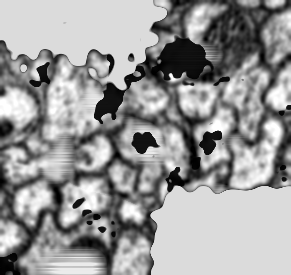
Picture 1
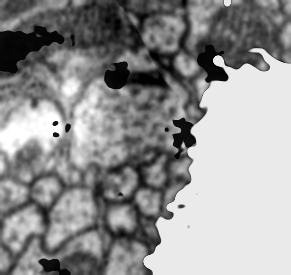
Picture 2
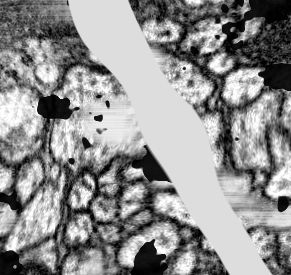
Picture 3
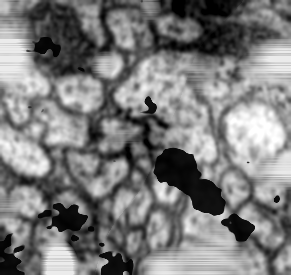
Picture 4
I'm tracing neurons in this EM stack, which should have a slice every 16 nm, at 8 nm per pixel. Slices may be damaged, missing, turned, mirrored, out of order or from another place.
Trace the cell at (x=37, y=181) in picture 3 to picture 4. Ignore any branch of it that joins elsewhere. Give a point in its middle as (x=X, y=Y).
(x=235, y=189)

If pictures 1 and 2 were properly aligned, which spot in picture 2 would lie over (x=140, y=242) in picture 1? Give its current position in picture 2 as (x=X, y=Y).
(x=134, y=248)

